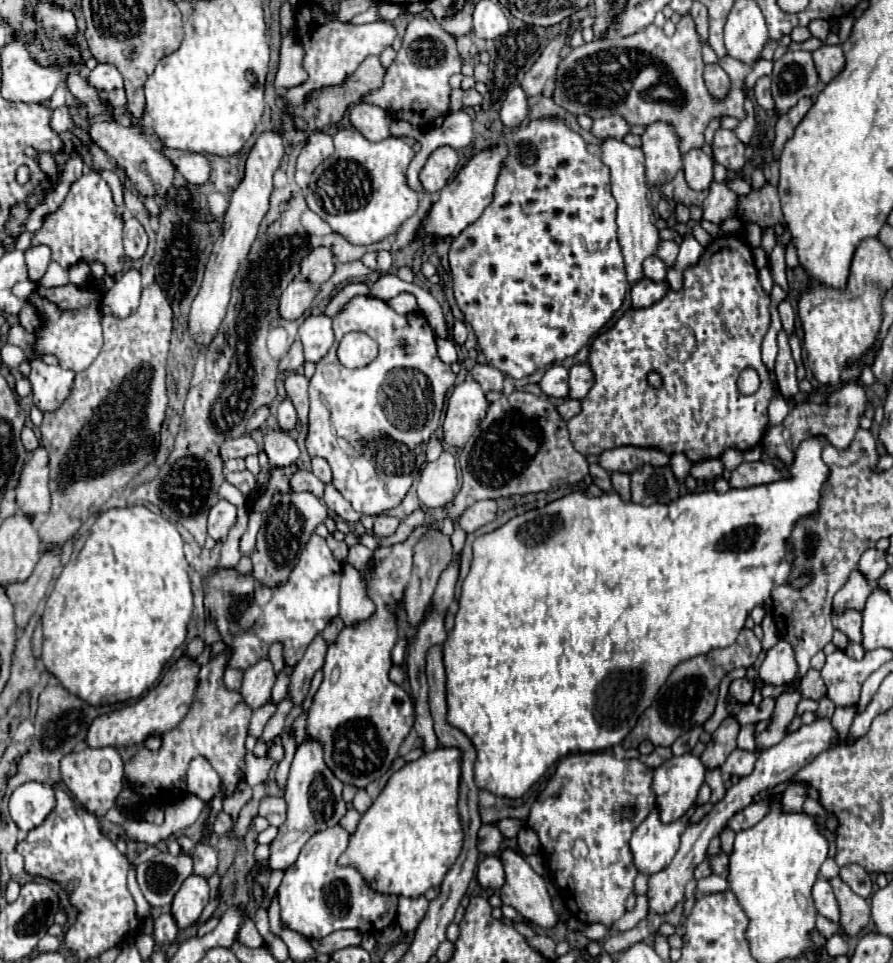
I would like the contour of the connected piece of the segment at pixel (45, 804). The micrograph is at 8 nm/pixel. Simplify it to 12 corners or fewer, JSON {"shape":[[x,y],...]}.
{"shape":[[23,783],[9,799],[21,831],[41,825],[55,807],[53,789]]}

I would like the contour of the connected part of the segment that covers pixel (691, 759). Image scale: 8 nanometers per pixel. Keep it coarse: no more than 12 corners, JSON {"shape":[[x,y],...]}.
{"shape":[[693,753],[659,765],[653,791],[663,821],[689,811],[705,765]]}

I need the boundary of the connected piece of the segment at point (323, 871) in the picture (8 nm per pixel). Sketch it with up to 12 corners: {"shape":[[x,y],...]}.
{"shape":[[315,833],[285,871],[281,921],[311,939],[375,935],[397,897],[337,863],[351,835]]}

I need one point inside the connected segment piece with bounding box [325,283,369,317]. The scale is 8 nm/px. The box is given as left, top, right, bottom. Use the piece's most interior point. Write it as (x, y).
(352, 290)

